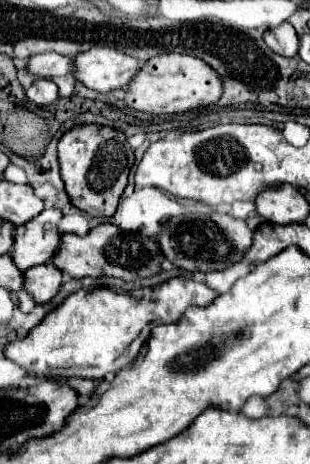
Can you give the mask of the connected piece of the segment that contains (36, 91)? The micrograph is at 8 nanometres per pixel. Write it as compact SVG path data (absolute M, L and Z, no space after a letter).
M35 79L33 85L27 89L27 97L37 105L49 105L59 97L57 85L51 79Z

